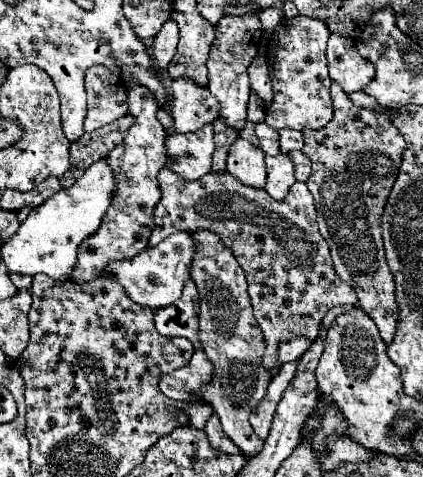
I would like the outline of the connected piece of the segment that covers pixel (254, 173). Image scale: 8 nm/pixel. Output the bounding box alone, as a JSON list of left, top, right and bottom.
[227,138,267,188]

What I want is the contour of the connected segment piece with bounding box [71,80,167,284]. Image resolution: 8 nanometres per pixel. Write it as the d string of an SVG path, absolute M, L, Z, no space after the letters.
M129 82L127 86L127 106L129 116L133 116L133 124L129 126L123 142L115 146L105 158L115 176L115 194L109 210L103 216L101 228L85 238L79 246L77 266L73 268L71 280L77 284L85 284L97 280L105 274L105 268L113 262L135 258L139 252L147 248L149 234L153 228L153 208L161 198L161 190L157 184L157 174L165 166L165 128L157 120L159 102L157 98L141 86L141 82Z

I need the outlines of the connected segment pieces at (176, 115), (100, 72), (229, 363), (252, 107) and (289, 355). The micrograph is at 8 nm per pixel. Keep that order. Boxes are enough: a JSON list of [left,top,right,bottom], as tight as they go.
[[171,78,217,132],[85,66,125,132],[191,230,273,456],[247,92,265,124],[277,334,313,364]]

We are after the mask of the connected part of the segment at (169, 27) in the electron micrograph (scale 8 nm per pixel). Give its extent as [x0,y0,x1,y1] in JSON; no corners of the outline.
[151,20,179,72]

